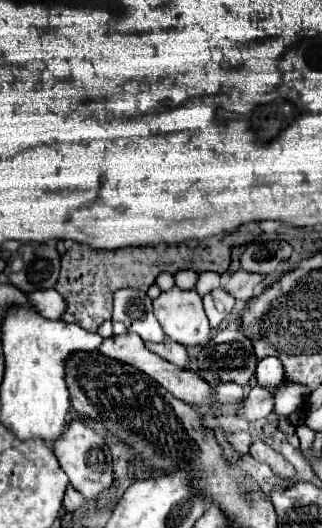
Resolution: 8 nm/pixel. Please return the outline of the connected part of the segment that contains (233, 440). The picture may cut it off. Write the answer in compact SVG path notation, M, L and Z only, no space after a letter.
M240 431L235 433L229 433L227 435L228 443L238 452L240 453L247 453L250 448L251 440L250 437L240 436Z

